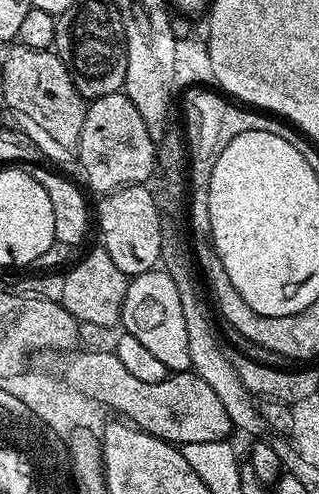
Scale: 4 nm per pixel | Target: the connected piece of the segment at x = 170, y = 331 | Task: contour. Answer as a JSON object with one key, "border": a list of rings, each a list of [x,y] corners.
{"border":[[[167,269],[147,270],[129,281],[119,325],[123,333],[139,340],[161,364],[166,364],[170,372],[191,371],[189,337],[186,336],[186,321],[179,299],[178,284],[174,284]]]}

